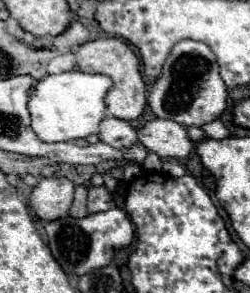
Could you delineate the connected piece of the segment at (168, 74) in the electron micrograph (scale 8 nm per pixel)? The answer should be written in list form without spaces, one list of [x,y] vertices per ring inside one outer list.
[[[179,41],[161,71],[161,77],[153,83],[149,93],[149,107],[161,119],[171,119],[179,125],[205,125],[217,119],[227,107],[227,87],[217,71],[213,51],[199,41]]]

